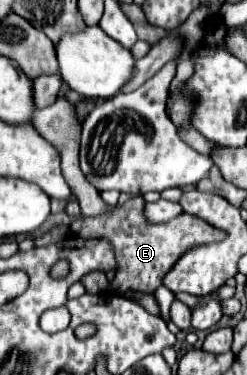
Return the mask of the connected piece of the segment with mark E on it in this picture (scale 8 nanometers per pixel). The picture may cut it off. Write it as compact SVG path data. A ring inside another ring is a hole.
M130 197L124 205L116 205L108 209L108 213L102 213L100 217L78 217L70 225L70 229L74 235L84 239L108 237L114 243L118 259L116 279L110 283L110 289L114 293L126 293L130 289L140 293L154 293L156 287L162 285L162 277L172 269L172 265L178 261L182 253L186 253L190 247L222 239L222 233L218 229L188 213L180 213L168 223L158 225L148 223L144 219L142 197Z

